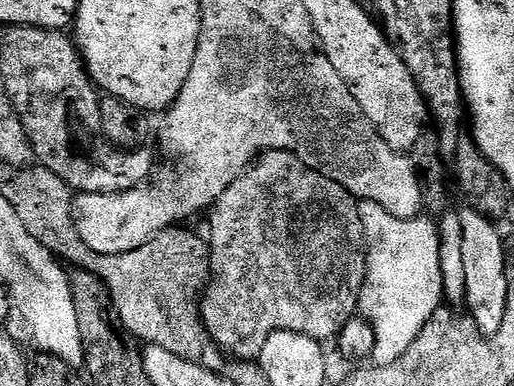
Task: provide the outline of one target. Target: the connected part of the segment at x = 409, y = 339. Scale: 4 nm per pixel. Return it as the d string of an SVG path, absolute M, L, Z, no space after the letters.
M363 201L359 204L359 219L363 219L365 232L365 282L357 304L360 316L375 331L373 365L395 363L415 342L423 327L443 305L443 271L439 271L439 225L436 220L422 215L411 219L399 219L391 211L383 211L379 203Z

